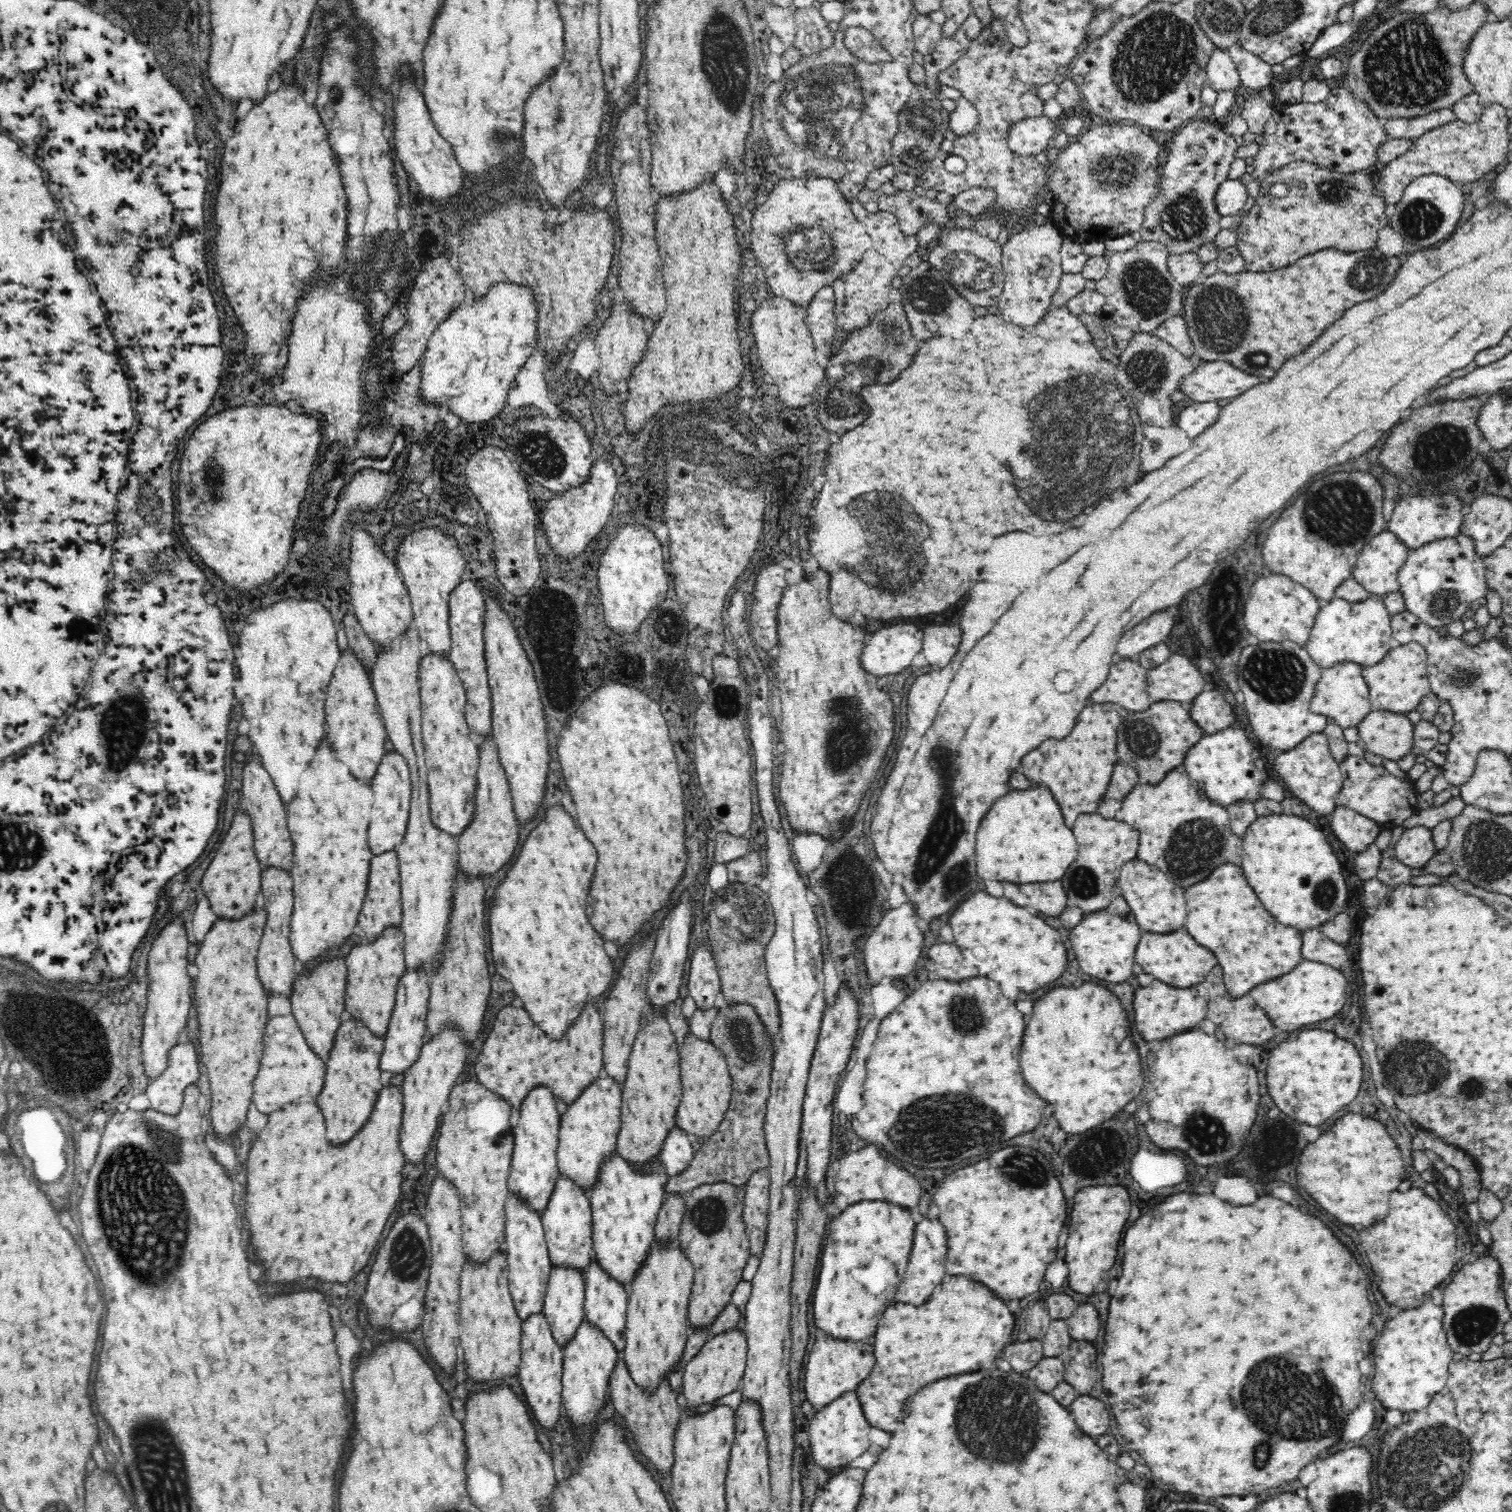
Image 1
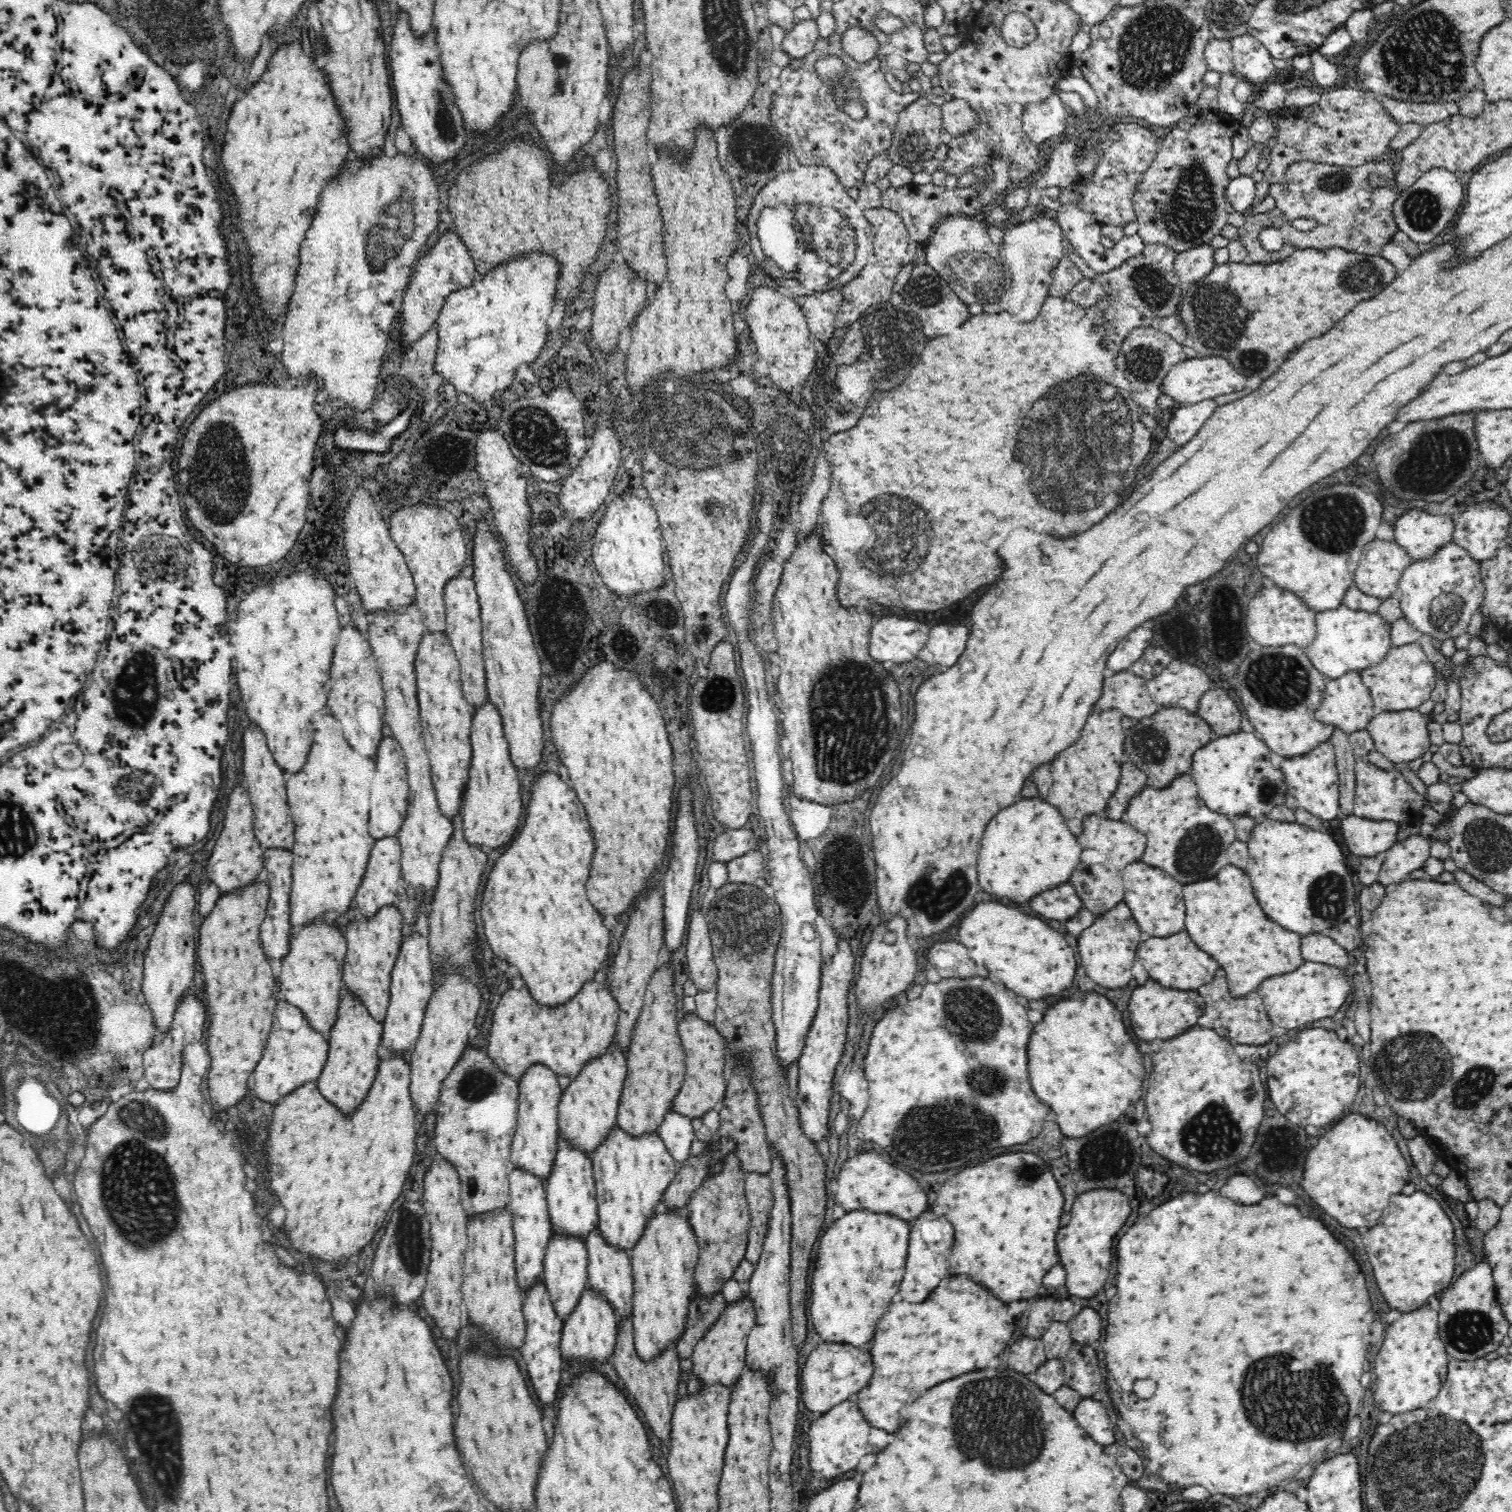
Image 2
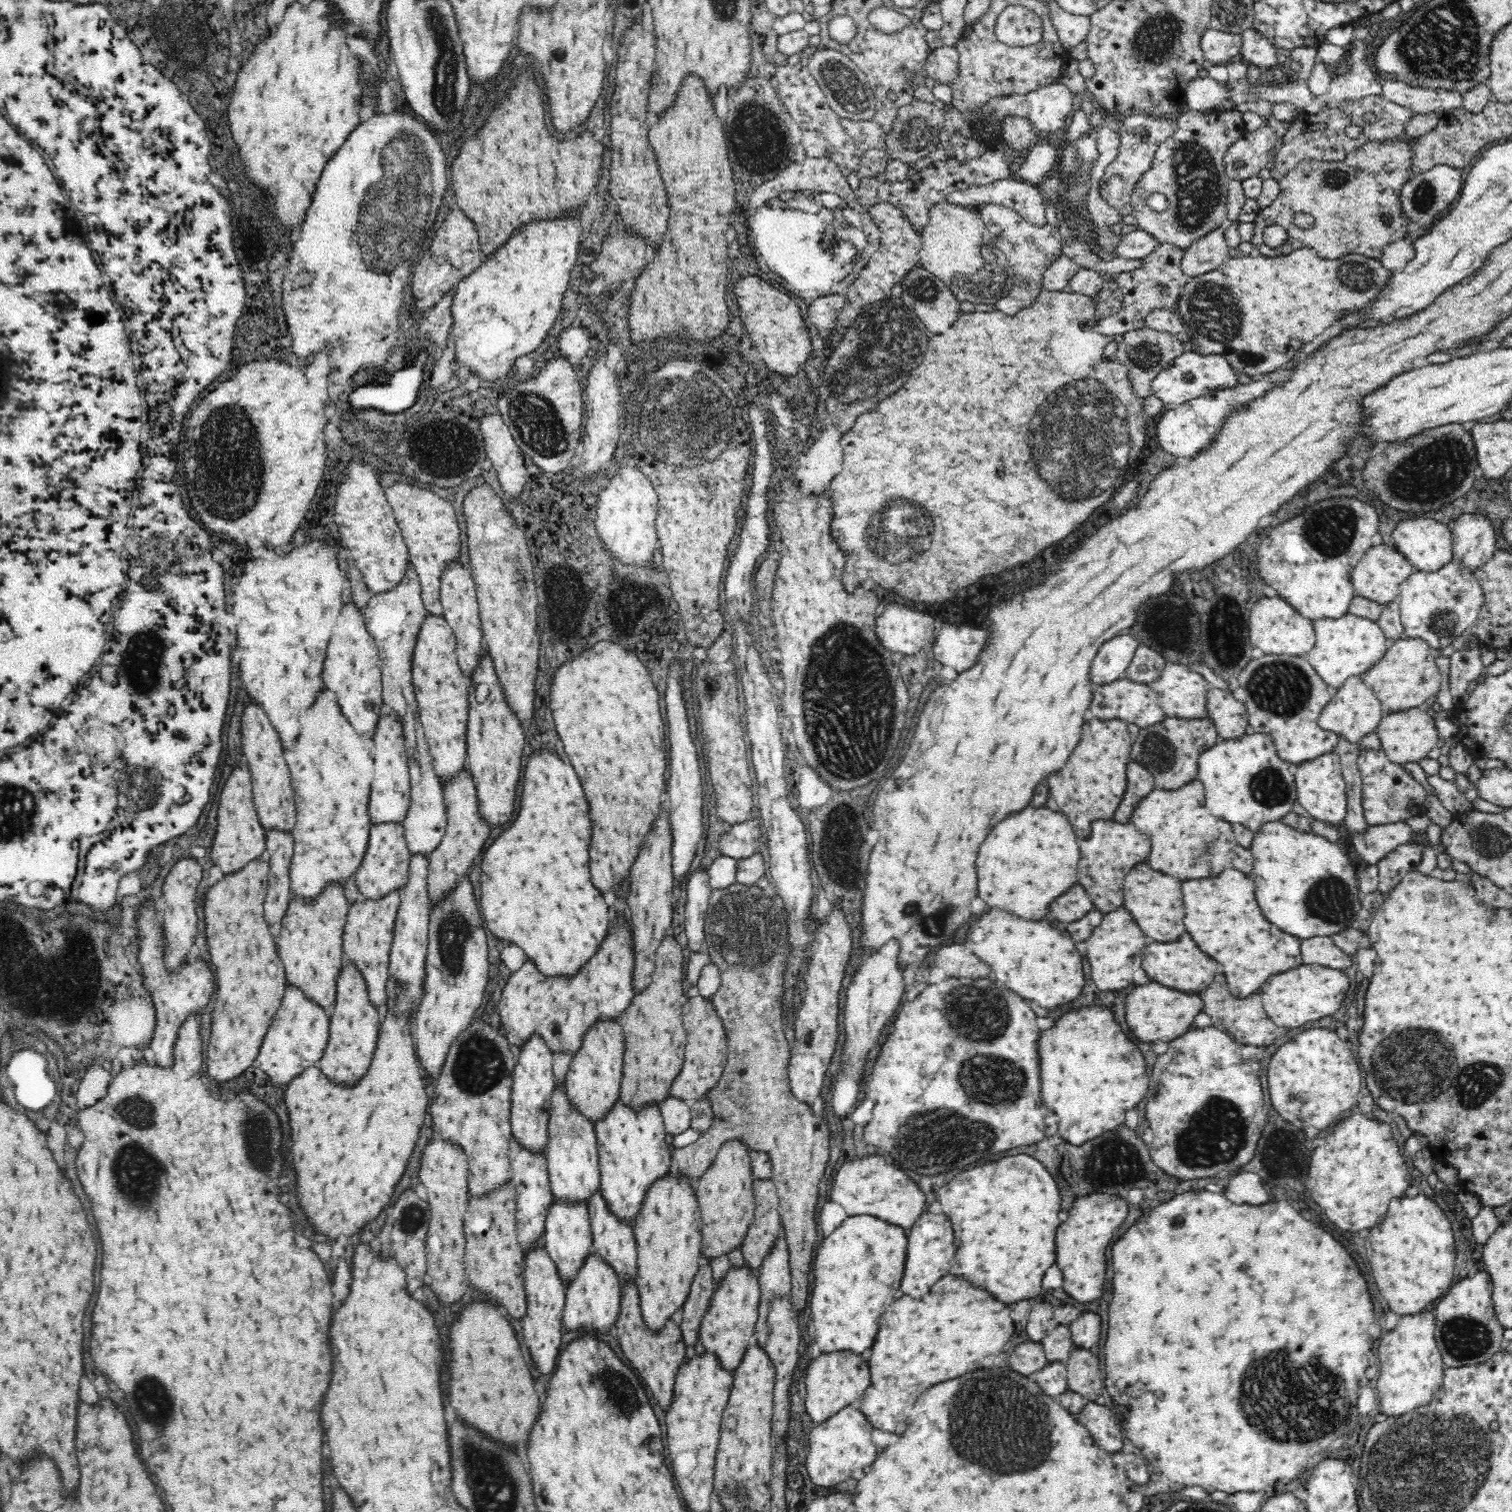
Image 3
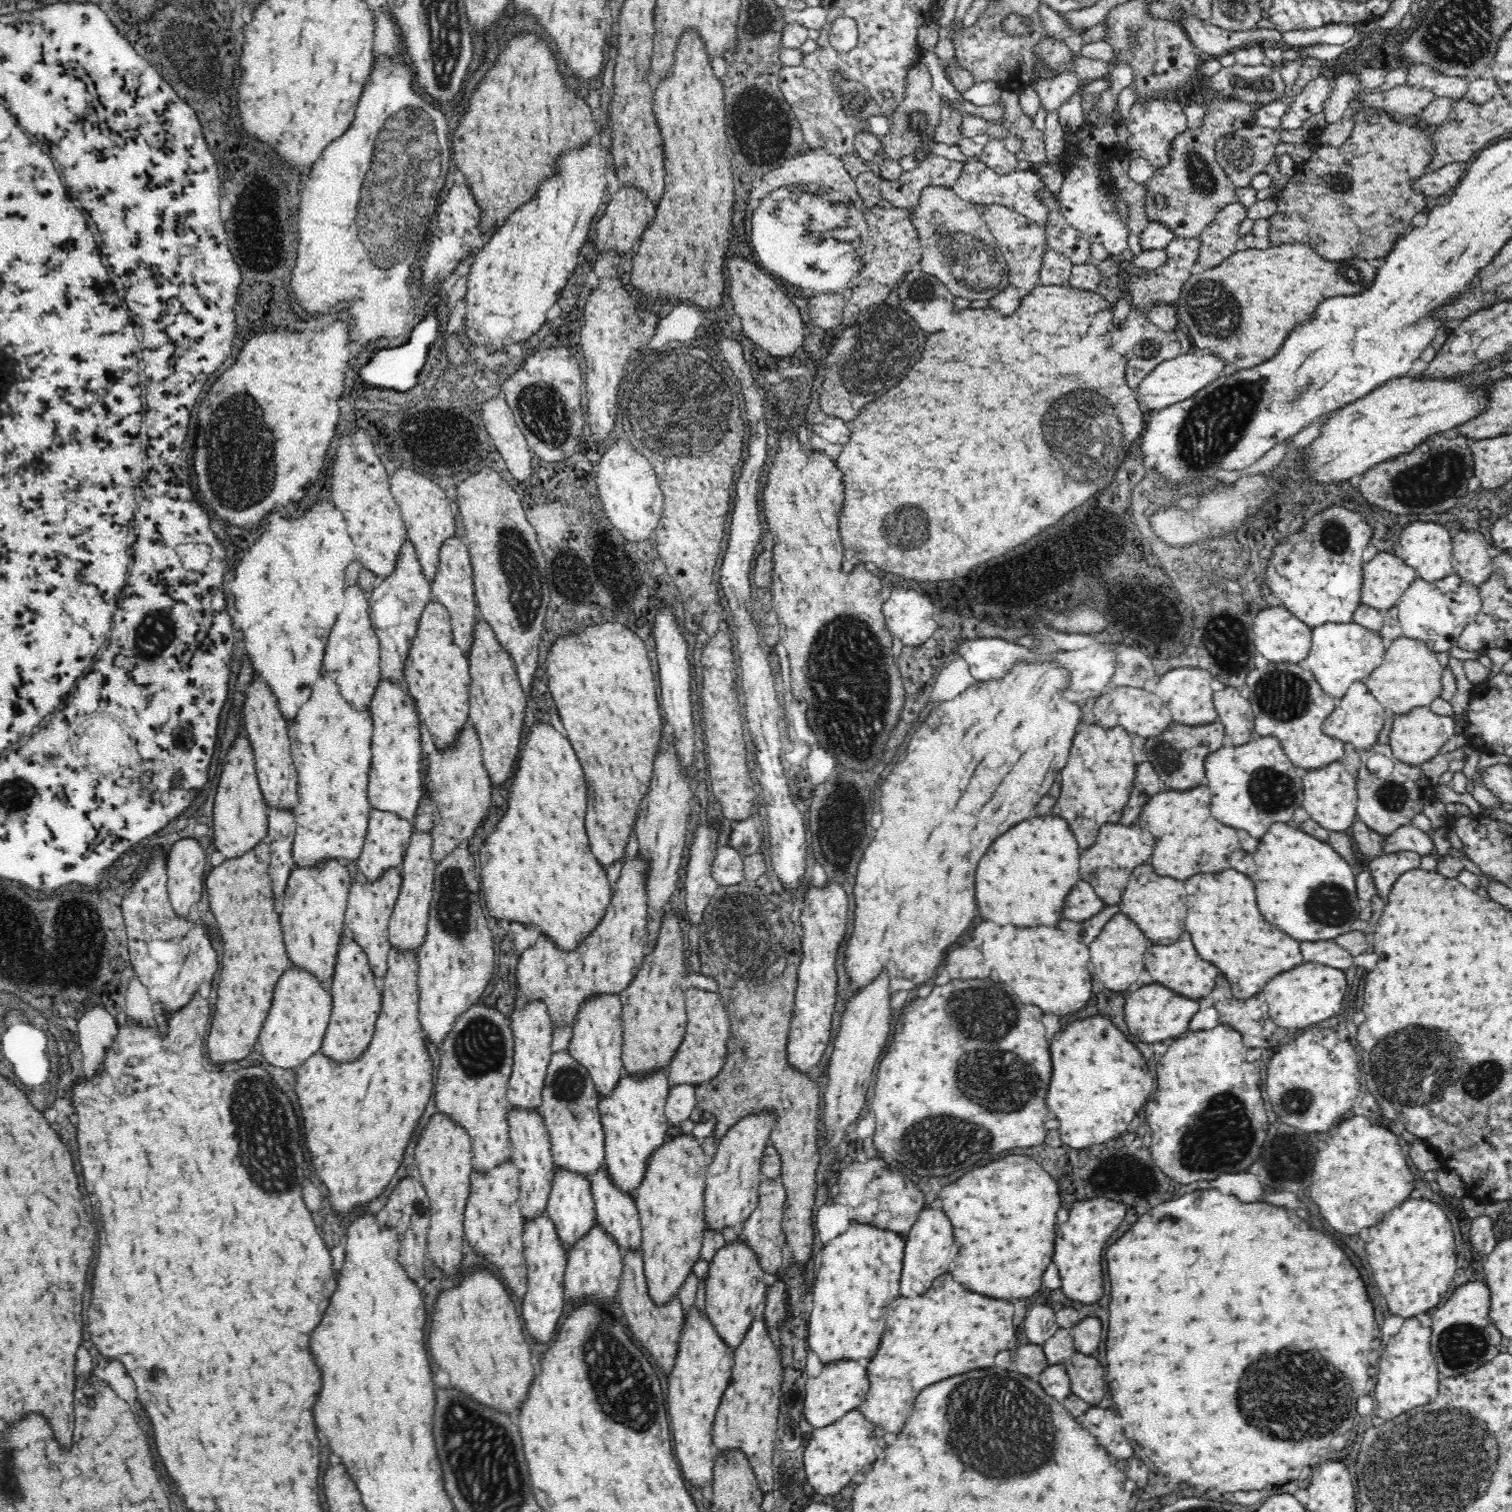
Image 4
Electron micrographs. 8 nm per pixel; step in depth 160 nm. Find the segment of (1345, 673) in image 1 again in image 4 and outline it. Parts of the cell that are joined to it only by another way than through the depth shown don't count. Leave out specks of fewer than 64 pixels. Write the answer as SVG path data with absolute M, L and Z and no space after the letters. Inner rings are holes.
M1363 681L1352 684L1339 701L1340 704L1334 708L1334 712L1324 720L1324 734L1345 744L1351 744L1357 752L1374 747L1382 732L1384 720L1388 717L1385 708L1372 696Z

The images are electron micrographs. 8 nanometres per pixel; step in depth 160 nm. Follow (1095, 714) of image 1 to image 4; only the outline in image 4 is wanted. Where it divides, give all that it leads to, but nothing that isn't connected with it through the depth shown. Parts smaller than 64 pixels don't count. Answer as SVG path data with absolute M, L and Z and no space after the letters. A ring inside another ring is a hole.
M1090 724L1074 738L1070 758L1062 768L1062 794L1052 808L1052 814L1068 820L1082 850L1088 850L1096 842L1102 824L1120 822L1120 814L1128 804L1136 774L1132 737L1122 727L1108 730Z

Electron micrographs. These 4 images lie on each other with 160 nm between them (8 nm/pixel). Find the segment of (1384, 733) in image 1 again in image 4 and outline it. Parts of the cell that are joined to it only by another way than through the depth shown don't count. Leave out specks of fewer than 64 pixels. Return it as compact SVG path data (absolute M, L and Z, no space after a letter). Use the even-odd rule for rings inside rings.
M1429 707L1412 708L1410 712L1395 715L1389 734L1389 745L1393 755L1400 763L1412 767L1420 767L1431 762L1444 742L1454 736L1455 722L1448 715L1434 714Z

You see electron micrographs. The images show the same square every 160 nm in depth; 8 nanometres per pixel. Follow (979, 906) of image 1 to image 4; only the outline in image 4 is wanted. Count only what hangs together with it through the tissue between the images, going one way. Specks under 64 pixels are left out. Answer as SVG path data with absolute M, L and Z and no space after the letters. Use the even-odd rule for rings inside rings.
M982 924L976 930L976 944L984 946L980 952L992 960L1000 980L1008 984L1022 1002L1030 1002L1054 1016L1070 1016L1086 1008L1092 996L1092 978L1088 970L1090 950L1086 944L1068 938L1062 930Z

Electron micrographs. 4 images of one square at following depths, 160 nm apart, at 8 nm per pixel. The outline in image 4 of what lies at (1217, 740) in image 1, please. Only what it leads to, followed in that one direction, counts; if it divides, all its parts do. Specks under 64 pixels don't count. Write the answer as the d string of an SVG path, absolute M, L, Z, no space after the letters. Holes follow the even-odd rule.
M1274 736L1255 737L1239 747L1222 747L1206 760L1206 778L1212 790L1212 816L1262 838L1270 830L1268 822L1288 822L1304 800L1303 777Z

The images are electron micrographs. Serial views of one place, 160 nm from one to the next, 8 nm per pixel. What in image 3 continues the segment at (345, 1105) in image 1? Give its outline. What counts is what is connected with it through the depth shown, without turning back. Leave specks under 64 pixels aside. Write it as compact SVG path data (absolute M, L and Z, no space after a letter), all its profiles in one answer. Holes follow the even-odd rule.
M344 959L341 966L337 978L335 1007L330 1017L329 1037L322 1058L319 1060L320 1068L332 1080L352 1084L366 1072L370 1064L380 1030L380 1020L378 1010L369 997L366 979L350 959Z

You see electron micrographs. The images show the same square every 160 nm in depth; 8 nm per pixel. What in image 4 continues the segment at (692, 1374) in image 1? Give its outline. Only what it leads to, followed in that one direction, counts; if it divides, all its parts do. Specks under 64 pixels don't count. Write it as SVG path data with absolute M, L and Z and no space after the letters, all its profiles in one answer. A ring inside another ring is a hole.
M742 1238L725 1244L709 1260L705 1281L705 1310L715 1324L716 1331L723 1336L732 1350L738 1346L755 1316L761 1311L767 1294L768 1280L756 1251Z

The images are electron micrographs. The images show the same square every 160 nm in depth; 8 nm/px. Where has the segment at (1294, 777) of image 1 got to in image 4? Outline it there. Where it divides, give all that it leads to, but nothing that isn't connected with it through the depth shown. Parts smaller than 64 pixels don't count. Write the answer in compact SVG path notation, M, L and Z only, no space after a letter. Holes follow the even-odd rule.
M1341 762L1333 763L1318 771L1308 771L1303 776L1304 800L1302 806L1309 818L1322 828L1334 832L1346 832L1352 828L1357 816L1357 777L1348 772Z

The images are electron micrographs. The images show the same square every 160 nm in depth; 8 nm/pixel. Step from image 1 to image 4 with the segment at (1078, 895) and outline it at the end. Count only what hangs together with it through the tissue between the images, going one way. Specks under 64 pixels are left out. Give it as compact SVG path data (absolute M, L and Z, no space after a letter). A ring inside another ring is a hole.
M1104 824L1100 828L1096 844L1088 850L1082 852L1080 858L1080 876L1090 882L1096 890L1096 894L1106 902L1106 904L1118 904L1120 896L1124 894L1124 888L1128 886L1130 874L1134 872L1136 866L1148 862L1152 858L1156 840L1150 832L1142 828L1126 828L1120 824Z

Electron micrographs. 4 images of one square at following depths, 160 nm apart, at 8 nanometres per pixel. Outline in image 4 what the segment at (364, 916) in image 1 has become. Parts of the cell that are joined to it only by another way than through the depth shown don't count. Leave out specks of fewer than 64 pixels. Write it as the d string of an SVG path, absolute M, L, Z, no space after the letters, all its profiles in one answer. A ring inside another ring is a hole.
M374 807L370 809L369 818L370 824L367 826L362 852L354 862L366 879L374 880L385 868L400 866L413 831L413 822L395 812Z

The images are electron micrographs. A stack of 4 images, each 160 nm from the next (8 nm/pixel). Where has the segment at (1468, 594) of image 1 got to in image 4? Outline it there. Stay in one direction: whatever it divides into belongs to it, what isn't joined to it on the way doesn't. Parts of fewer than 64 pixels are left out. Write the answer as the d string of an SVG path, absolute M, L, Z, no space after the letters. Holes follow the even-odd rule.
M1452 574L1435 583L1416 578L1396 602L1403 636L1421 640L1432 652L1449 652L1458 647L1460 634L1472 623L1481 609L1479 587Z

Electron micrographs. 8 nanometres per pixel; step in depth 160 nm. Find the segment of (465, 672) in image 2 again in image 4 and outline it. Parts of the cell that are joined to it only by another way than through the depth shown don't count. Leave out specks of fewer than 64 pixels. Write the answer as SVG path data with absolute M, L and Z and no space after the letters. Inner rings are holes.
M452 535L442 542L438 554L437 569L431 580L431 589L434 598L440 600L440 603L444 604L448 609L456 644L467 656L473 641L472 632L478 609L475 600L471 557L468 553L468 545L465 538Z

